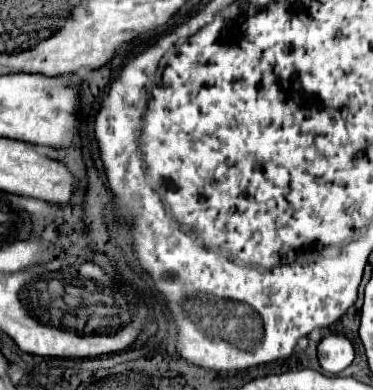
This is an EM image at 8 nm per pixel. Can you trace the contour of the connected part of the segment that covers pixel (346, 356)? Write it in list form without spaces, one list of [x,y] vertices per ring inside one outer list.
[[[330,334],[318,344],[318,360],[324,372],[340,374],[354,360],[354,348],[346,336]]]

